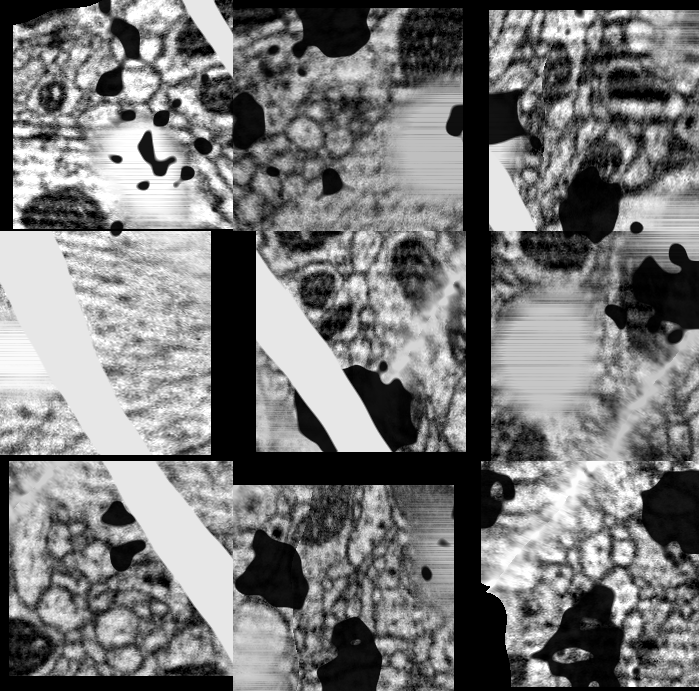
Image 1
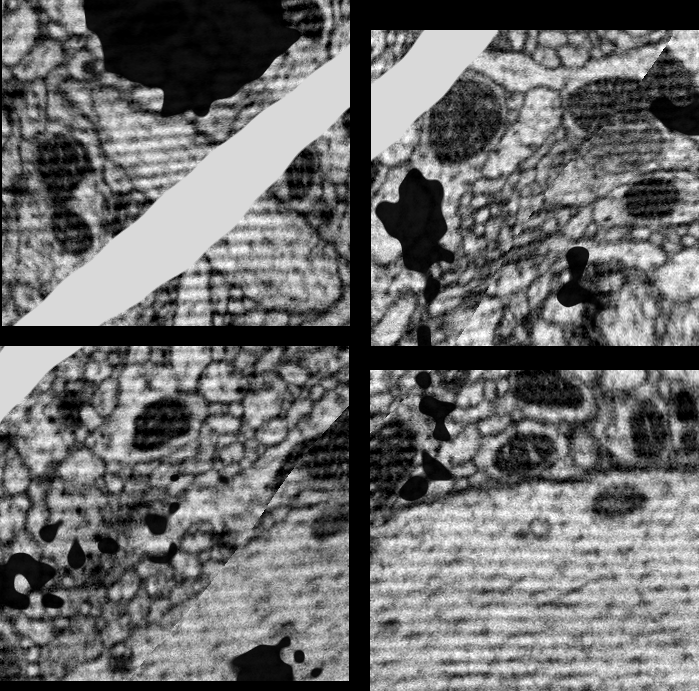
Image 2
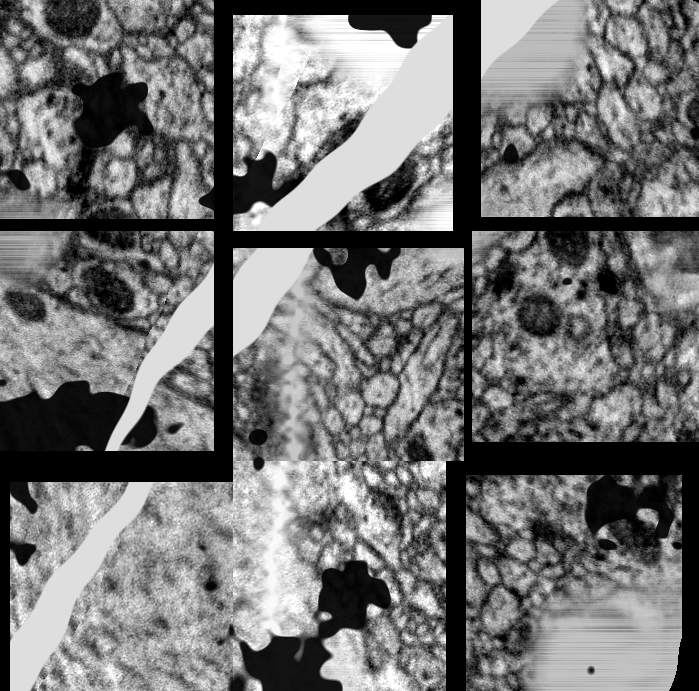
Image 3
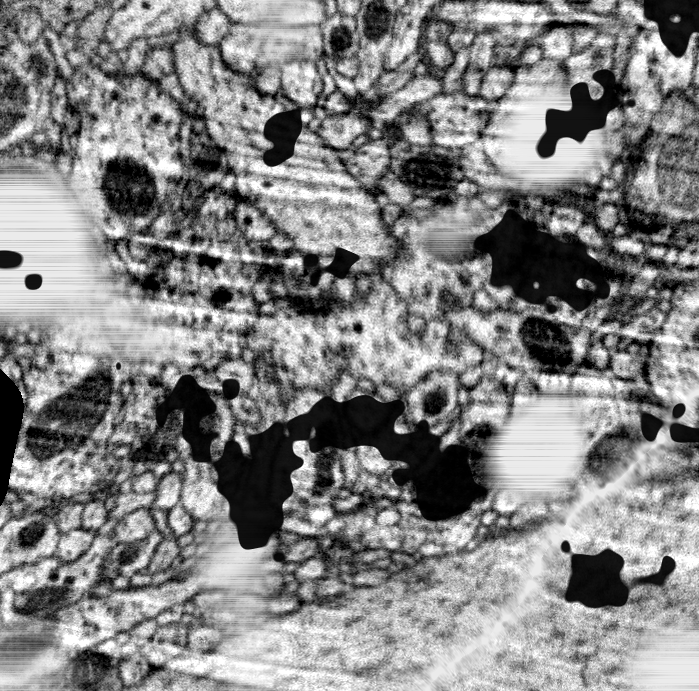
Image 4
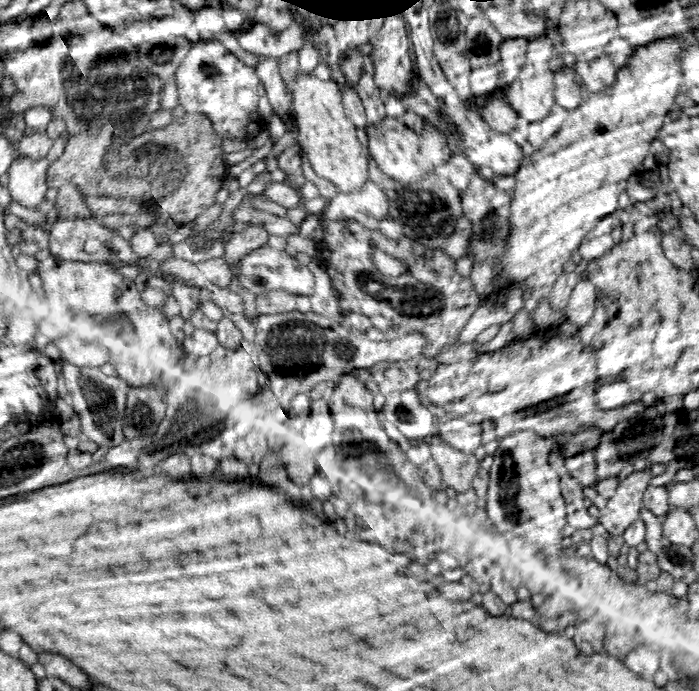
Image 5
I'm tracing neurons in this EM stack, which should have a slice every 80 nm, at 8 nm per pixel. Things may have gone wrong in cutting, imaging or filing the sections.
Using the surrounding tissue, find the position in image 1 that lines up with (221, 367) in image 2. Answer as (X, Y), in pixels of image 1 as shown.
(66, 595)

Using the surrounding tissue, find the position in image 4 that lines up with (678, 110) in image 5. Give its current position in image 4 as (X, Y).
(162, 78)

